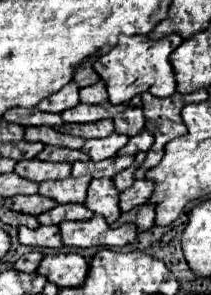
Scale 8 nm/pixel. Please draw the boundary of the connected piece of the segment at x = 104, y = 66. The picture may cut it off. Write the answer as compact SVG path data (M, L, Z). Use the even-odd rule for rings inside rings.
M178 34L164 36L160 40L150 40L148 36L122 36L118 44L104 56L100 56L94 62L96 74L104 80L108 90L110 104L126 104L136 94L150 92L158 98L172 96L176 92L176 78L174 70L170 66L168 56L182 44L182 38Z

